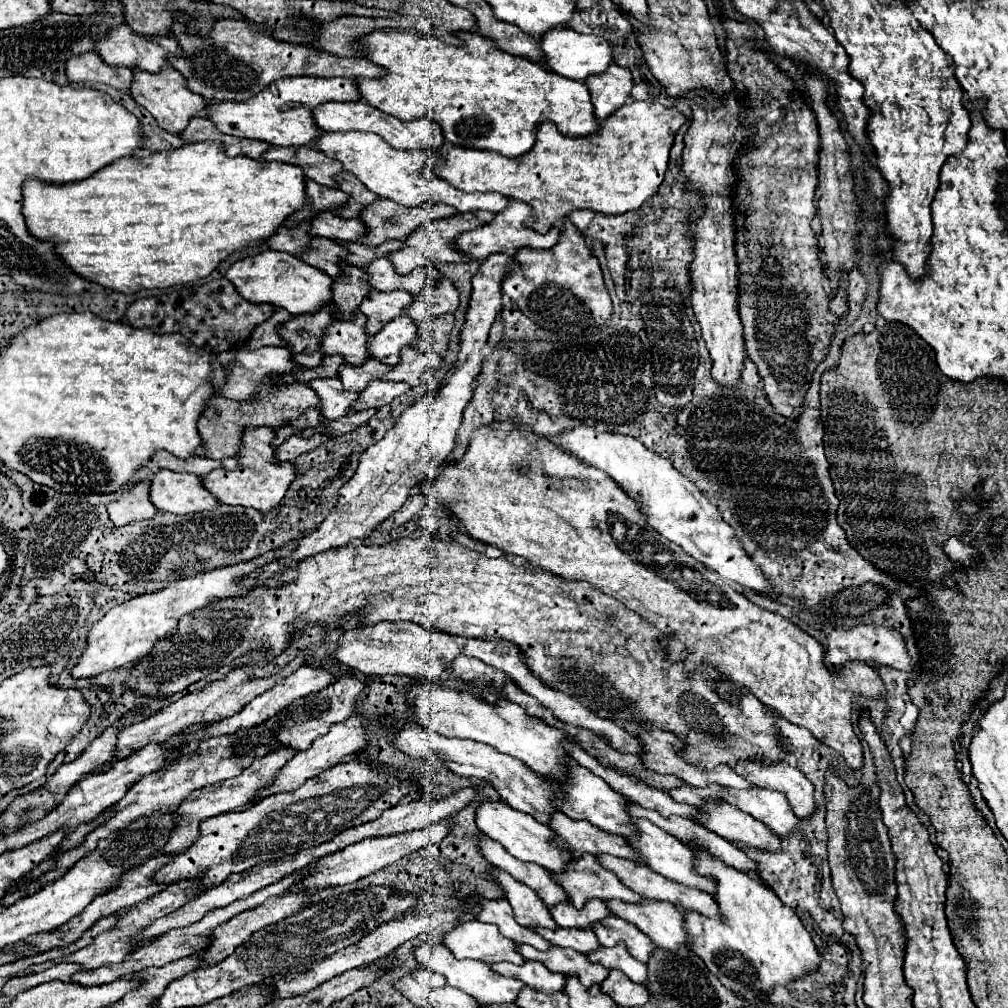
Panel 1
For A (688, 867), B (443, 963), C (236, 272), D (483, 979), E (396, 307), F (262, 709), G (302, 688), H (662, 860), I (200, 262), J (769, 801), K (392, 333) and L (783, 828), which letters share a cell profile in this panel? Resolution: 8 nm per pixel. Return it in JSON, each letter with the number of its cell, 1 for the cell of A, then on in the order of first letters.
{"A":1,"B":2,"C":3,"D":2,"E":4,"F":5,"G":5,"H":1,"I":6,"J":7,"K":8,"L":7}

